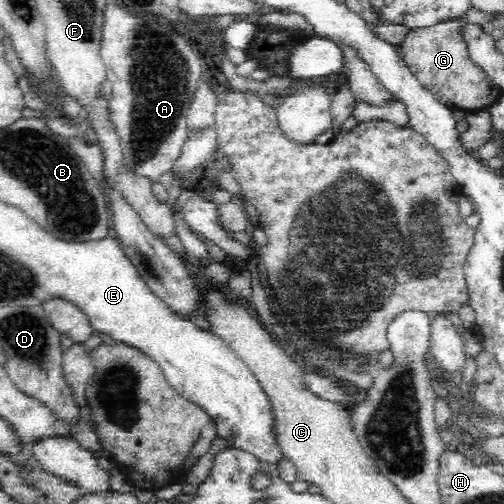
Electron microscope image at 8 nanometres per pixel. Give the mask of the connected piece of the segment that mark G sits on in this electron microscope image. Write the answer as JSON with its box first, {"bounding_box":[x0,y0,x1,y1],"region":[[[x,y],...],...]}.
{"bounding_box":[398,18,503,113],"region":[[[460,18],[439,22],[425,29],[409,30],[398,51],[420,86],[438,102],[453,110],[473,113],[494,104],[503,92],[488,76],[486,69],[470,58],[469,45],[465,39],[466,25],[469,22]]]}

